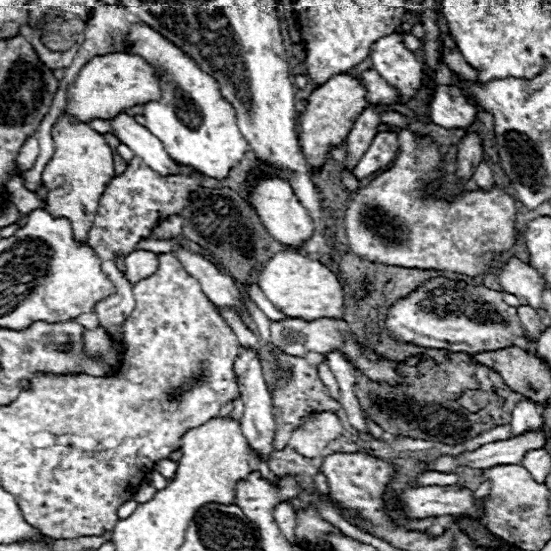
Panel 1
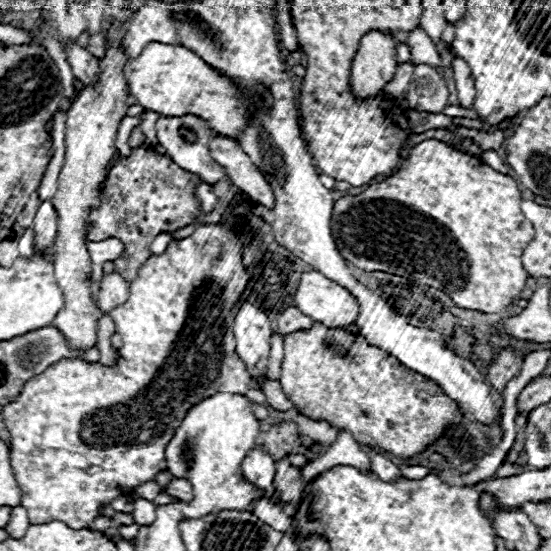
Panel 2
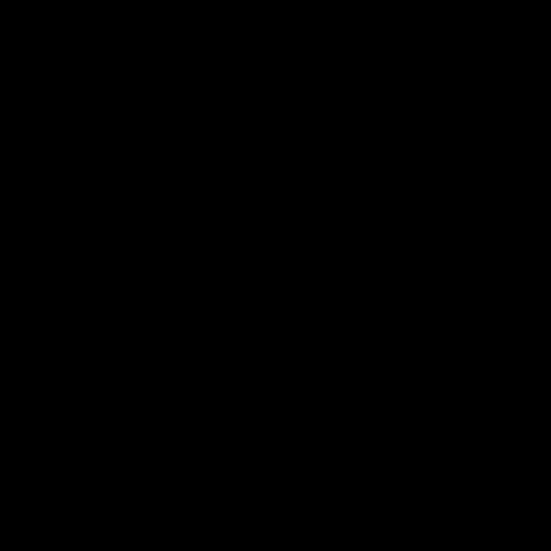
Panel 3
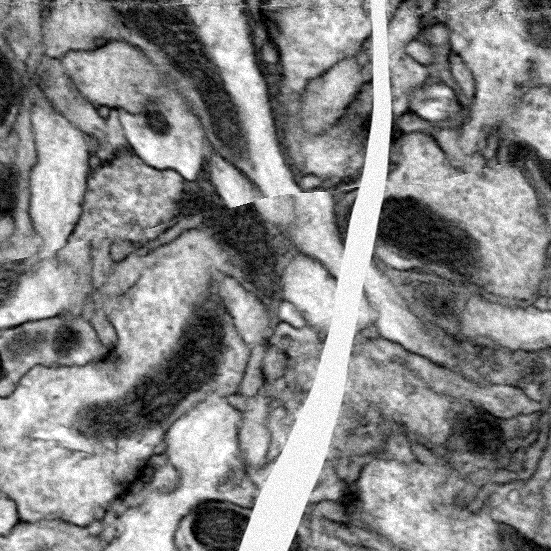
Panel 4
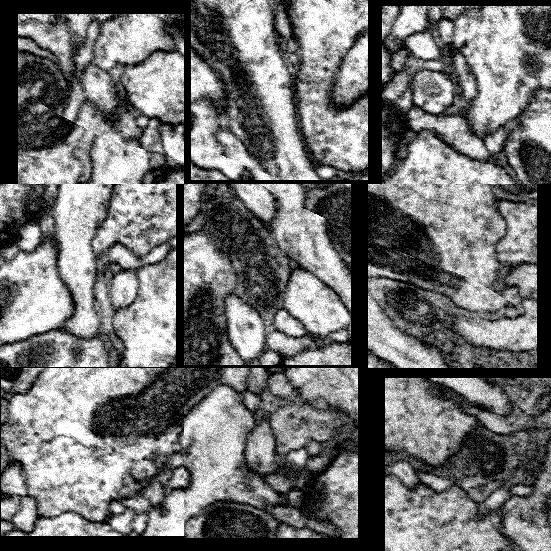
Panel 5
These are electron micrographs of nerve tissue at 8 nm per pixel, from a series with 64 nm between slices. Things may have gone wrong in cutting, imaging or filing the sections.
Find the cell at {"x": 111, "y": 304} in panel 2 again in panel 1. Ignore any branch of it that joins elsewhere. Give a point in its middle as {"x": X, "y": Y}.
{"x": 141, "y": 264}

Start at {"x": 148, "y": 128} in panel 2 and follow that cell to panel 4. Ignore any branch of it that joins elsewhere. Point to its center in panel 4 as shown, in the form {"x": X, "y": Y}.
{"x": 117, "y": 136}

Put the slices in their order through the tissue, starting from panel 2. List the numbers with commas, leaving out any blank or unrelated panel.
2, 5, 4, 1

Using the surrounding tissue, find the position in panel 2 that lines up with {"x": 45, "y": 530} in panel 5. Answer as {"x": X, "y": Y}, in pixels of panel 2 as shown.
{"x": 32, "y": 540}

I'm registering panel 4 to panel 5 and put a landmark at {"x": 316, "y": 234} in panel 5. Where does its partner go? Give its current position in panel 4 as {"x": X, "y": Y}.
{"x": 320, "y": 225}

